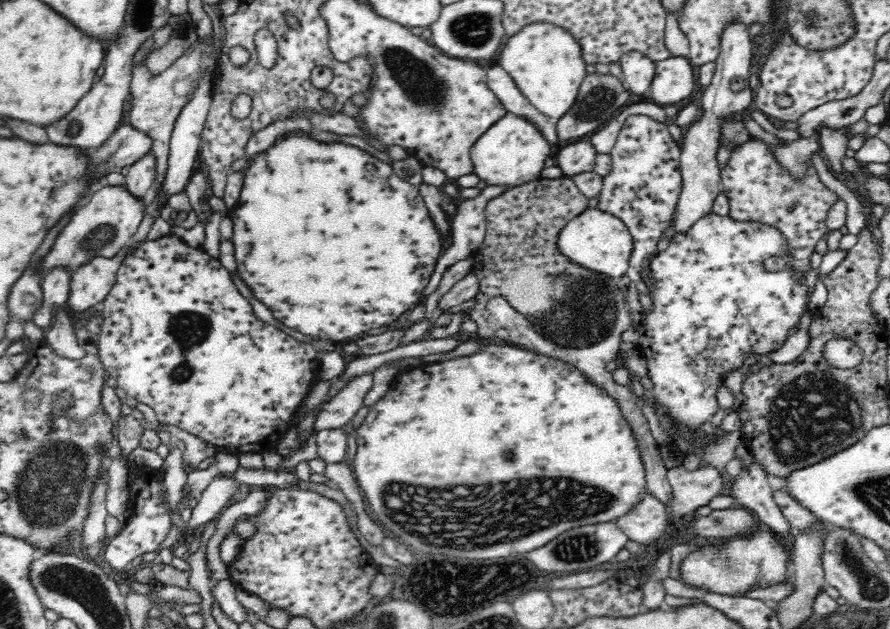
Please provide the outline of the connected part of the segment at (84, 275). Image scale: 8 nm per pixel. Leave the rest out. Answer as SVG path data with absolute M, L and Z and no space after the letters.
M125 247L115 257L104 258L100 255L77 268L71 274L70 292L65 305L67 310L71 310L72 314L82 314L102 302L114 286L126 253Z

